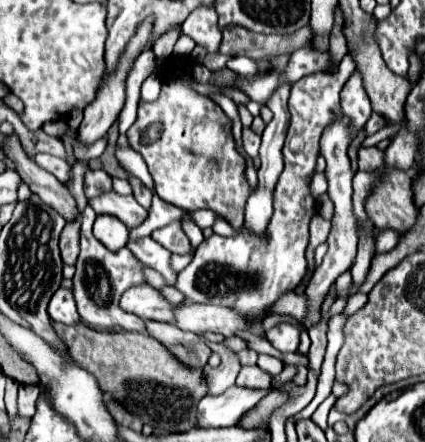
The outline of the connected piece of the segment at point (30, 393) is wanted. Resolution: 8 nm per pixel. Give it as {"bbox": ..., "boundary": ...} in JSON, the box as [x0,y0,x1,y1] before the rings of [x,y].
{"bbox":[19,385,39,417],"boundary":[[[19,385],[19,413],[21,413],[21,417],[33,417],[35,415],[37,399],[39,399],[39,387],[37,385]]]}

